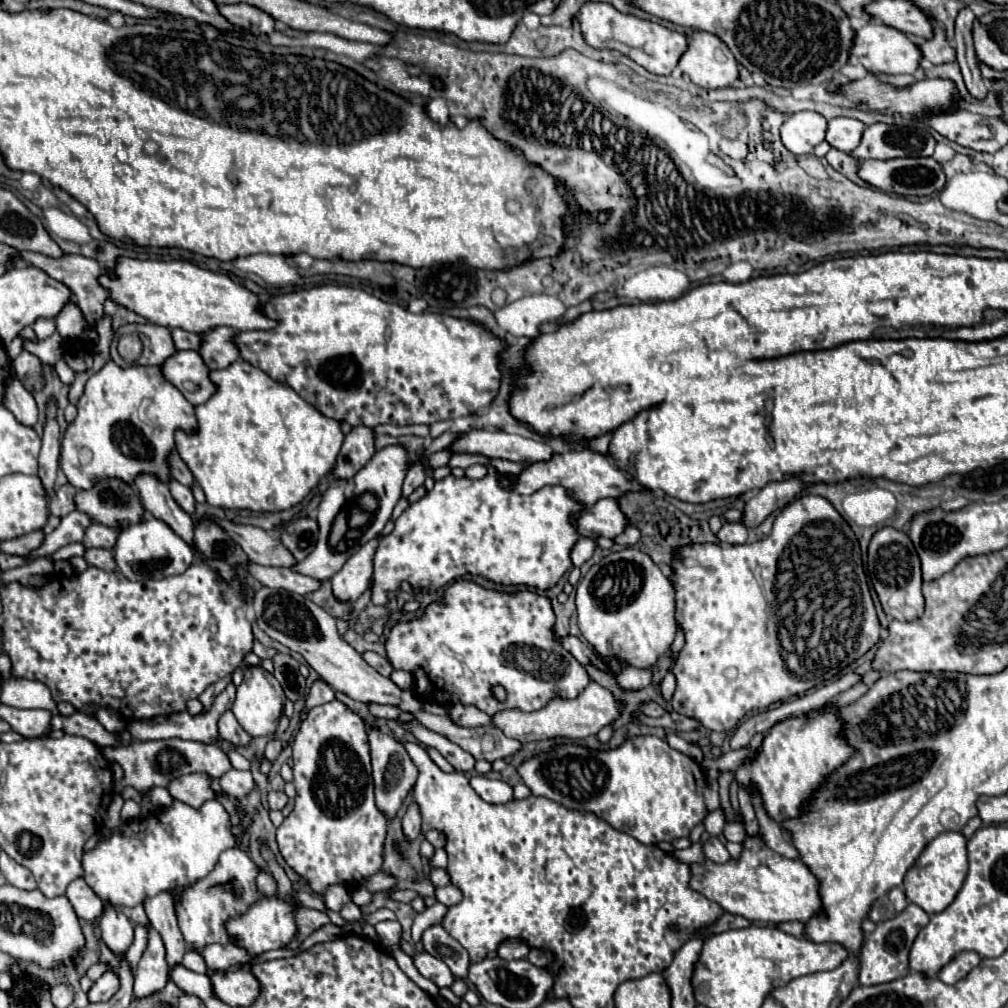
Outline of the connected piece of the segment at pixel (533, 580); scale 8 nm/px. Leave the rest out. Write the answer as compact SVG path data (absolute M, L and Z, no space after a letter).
M453 475L437 481L435 487L417 503L409 505L403 515L395 521L395 527L385 535L375 553L375 573L373 573L373 597L375 605L385 605L385 593L393 587L399 589L401 581L409 581L413 587L423 587L427 591L441 589L453 579L465 573L487 577L503 585L525 585L537 589L553 587L565 571L569 571L571 559L569 551L579 539L571 517L581 513L581 505L573 503L561 487L541 487L531 495L517 495L505 491L497 485L499 475L487 475L483 479L457 479Z

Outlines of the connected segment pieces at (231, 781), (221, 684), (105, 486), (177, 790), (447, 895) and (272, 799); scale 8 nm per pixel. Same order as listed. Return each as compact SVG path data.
M229 769L221 779L219 779L223 791L231 797L245 797L253 789L253 775L251 771L239 771L239 769Z
M225 677L225 679L219 679L217 683L213 683L213 685L209 685L201 695L199 695L199 701L203 703L203 713L205 711L209 711L209 707L211 707L211 703L213 703L213 699L225 689L225 683L229 683L231 681L231 677Z
M99 479L91 489L75 493L77 511L115 531L145 519L145 507L133 485L121 479Z
M203 773L181 775L167 785L167 791L171 793L171 797L181 799L183 803L189 803L193 807L199 807L205 799L215 797L215 793L209 787L209 779Z
M449 883L449 885L445 885L445 887L437 887L435 897L437 897L439 903L451 907L451 905L457 905L463 895L461 895L461 889L459 889L459 887L455 887L453 883Z
M271 791L269 795L267 795L267 805L269 805L269 809L283 809L285 805L287 805L287 795L285 793L277 793L277 791Z

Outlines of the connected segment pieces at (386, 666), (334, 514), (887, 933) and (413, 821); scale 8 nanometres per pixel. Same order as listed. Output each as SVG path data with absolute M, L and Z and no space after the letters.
M363 651L361 655L363 655L365 663L369 663L377 673L381 673L381 675L385 675L385 677L389 677L389 675L391 675L393 667L391 667L391 663L389 663L385 657L381 657L381 655L373 653L373 651Z
M391 445L373 455L373 459L351 479L335 481L327 487L319 505L319 539L315 549L291 569L315 579L331 579L345 561L355 555L369 539L373 539L391 519L393 507L401 497L401 485L407 473L407 451L401 445Z
M909 903L897 917L877 923L875 931L865 939L865 945L861 949L859 983L861 985L879 985L879 983L889 983L899 977L905 977L911 971L909 969L911 945L927 923L929 923L929 915L915 903Z
M409 803L407 813L403 815L403 831L407 839L415 839L421 833L421 813L417 803Z

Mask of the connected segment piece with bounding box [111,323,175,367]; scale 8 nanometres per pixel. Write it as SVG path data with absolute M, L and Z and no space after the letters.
M129 323L129 325L115 329L113 343L111 343L111 359L119 367L125 367L127 363L117 353L117 341L119 341L121 335L127 335L127 333L135 333L143 341L143 355L139 357L137 365L161 365L169 355L175 353L173 351L173 339L169 339L167 327L157 327L157 325L151 325L151 323L145 323L145 325Z

